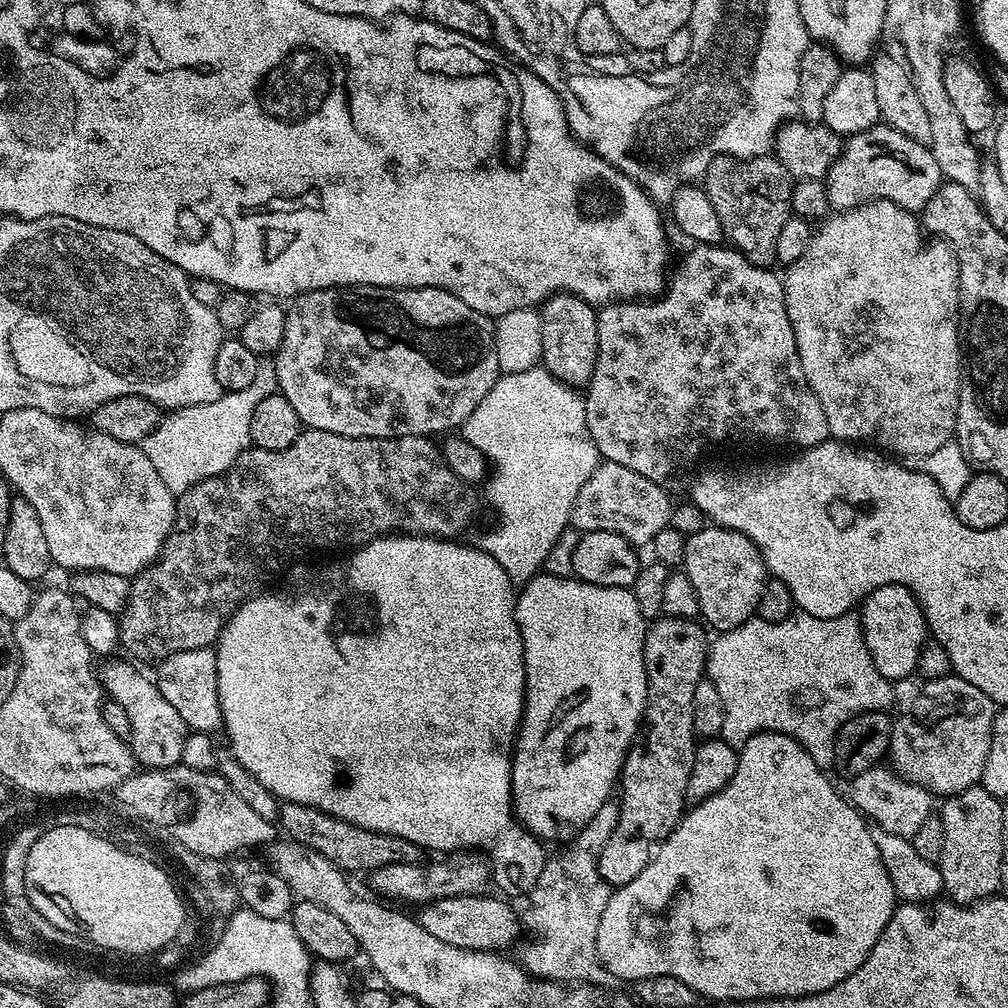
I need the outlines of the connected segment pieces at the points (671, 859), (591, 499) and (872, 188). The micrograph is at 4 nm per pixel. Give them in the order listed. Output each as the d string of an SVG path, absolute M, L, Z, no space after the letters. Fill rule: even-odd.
M757 732L756 735L750 737L744 744L743 748L738 752L738 770L734 770L734 778L730 778L730 782L718 794L714 794L710 798L700 801L681 819L676 825L674 831L668 836L661 848L656 852L656 856L646 866L646 870L642 870L642 874L638 874L638 878L634 878L630 882L619 885L613 891L612 896L606 902L606 910L602 910L602 922L598 922L598 946L596 947L596 959L599 967L605 968L612 976L621 976L624 980L635 982L645 980L651 976L676 976L680 982L686 982L686 986L690 986L697 997L708 1000L717 1000L723 1002L726 1000L767 1000L777 996L809 996L815 992L822 990L830 990L830 986L834 986L838 982L842 982L842 978L846 978L850 974L854 974L854 970L858 970L858 966L862 966L864 959L872 952L874 942L878 942L878 938L882 934L882 930L886 930L886 922L890 922L892 913L898 907L898 897L894 886L890 882L890 874L886 870L886 866L882 866L882 858L878 854L878 846L874 846L874 838L870 838L870 824L865 817L861 816L847 799L844 800L836 793L836 788L827 780L825 773L816 767L814 758L810 758L810 754L797 740L791 740L789 736L784 736L781 732Z
M604 460L597 464L594 474L586 478L582 490L578 490L572 507L571 527L581 534L610 530L610 534L622 534L622 538L634 546L651 545L654 534L669 527L668 519L672 513L673 501L668 500L660 488L663 487L657 481L634 474L634 470L626 470L626 466L618 466L618 462Z
M883 122L870 130L847 137L840 156L830 166L826 177L828 203L833 209L857 208L872 200L889 200L908 212L923 213L926 202L934 198L942 177L934 162L931 147L908 138Z

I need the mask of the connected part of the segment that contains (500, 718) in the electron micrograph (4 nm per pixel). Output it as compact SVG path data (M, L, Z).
M389 534L387 536L379 536L376 540L371 540L369 544L355 549L351 554L348 554L352 556L346 557L345 560L336 560L333 564L324 564L320 569L293 567L287 573L287 576L289 575L288 585L285 588L278 589L277 592L262 593L263 591L261 591L259 594L249 596L225 620L224 628L220 631L214 645L222 732L228 735L229 745L227 744L227 747L232 755L235 756L237 762L246 770L250 770L250 774L254 774L254 778L258 778L258 782L262 782L262 786L266 786L266 790L274 793L277 800L281 802L311 804L312 807L320 808L323 812L335 816L338 820L345 820L354 826L360 826L366 830L374 830L382 834L406 838L422 849L431 850L433 848L434 851L440 852L436 854L451 854L461 850L483 850L490 857L490 872L495 879L497 876L504 884L525 884L525 886L531 886L536 883L538 874L542 874L546 851L544 852L545 845L540 837L528 831L520 823L519 819L514 815L512 807L512 753L514 737L517 735L520 721L524 715L524 694L526 691L524 683L524 643L520 633L520 624L516 620L516 598L518 592L514 587L514 581L506 574L506 570L502 570L502 566L498 566L498 562L494 562L494 558L490 554L486 554L483 548L479 546L471 548L468 544L455 544L456 542L452 538L421 536L419 534Z

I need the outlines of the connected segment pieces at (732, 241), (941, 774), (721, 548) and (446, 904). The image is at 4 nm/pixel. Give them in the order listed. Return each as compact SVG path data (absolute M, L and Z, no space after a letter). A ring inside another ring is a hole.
M775 155L751 156L740 160L737 156L715 156L702 177L702 187L718 213L727 243L746 259L763 268L772 268L777 263L775 247L789 217L792 216L792 190L794 177L782 166Z
M955 674L927 681L923 687L924 693L893 727L890 767L902 779L922 786L937 797L956 796L962 790L979 785L982 766L986 766L986 754L990 754L990 738L998 708L986 694L982 694L982 690L978 690L978 686L970 686L970 682Z
M706 526L698 530L698 534L688 537L682 570L694 585L700 616L709 629L716 628L717 633L729 632L756 616L766 569L762 554L754 542L750 542L750 538L729 528Z
M473 894L470 896L451 896L441 900L431 900L419 909L418 919L426 934L434 934L438 942L465 948L471 952L496 952L508 948L520 936L522 920L504 900L496 896Z

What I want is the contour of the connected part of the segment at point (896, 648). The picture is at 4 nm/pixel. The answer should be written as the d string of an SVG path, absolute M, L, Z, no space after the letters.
M901 584L882 586L874 590L858 608L860 629L866 642L866 650L882 678L890 682L904 680L915 673L918 654L929 639L930 633L924 623L924 612L916 595Z

